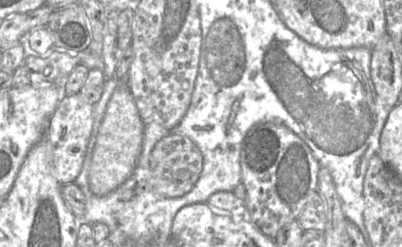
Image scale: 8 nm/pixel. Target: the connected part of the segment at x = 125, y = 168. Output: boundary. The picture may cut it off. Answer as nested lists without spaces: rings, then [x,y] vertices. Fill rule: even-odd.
[[[125,79],[118,80],[121,83],[113,91],[100,124],[89,172],[90,190],[99,197],[109,194],[131,176],[142,150],[145,124]]]

